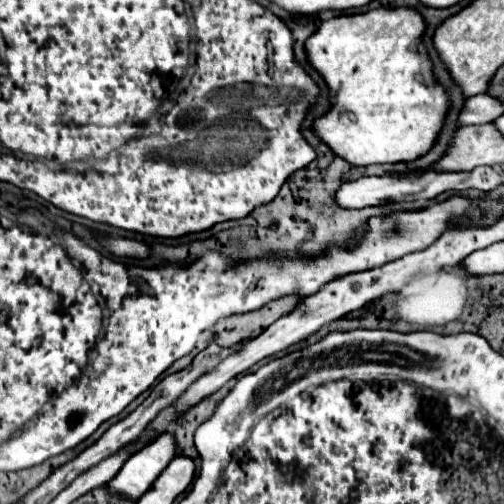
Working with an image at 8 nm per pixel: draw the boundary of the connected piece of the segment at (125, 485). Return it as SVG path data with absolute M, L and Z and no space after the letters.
M173 431L159 435L119 469L119 473L107 483L107 493L123 497L127 501L137 501L159 477L159 473L177 455L177 439Z

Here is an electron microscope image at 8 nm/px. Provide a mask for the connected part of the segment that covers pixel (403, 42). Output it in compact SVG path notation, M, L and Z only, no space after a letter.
M371 9L367 13L339 15L321 21L305 41L307 63L323 77L329 87L329 109L313 121L313 133L341 159L365 167L375 163L413 161L429 151L443 127L449 107L445 89L433 81L431 61L427 59L421 35L423 17L413 9Z

